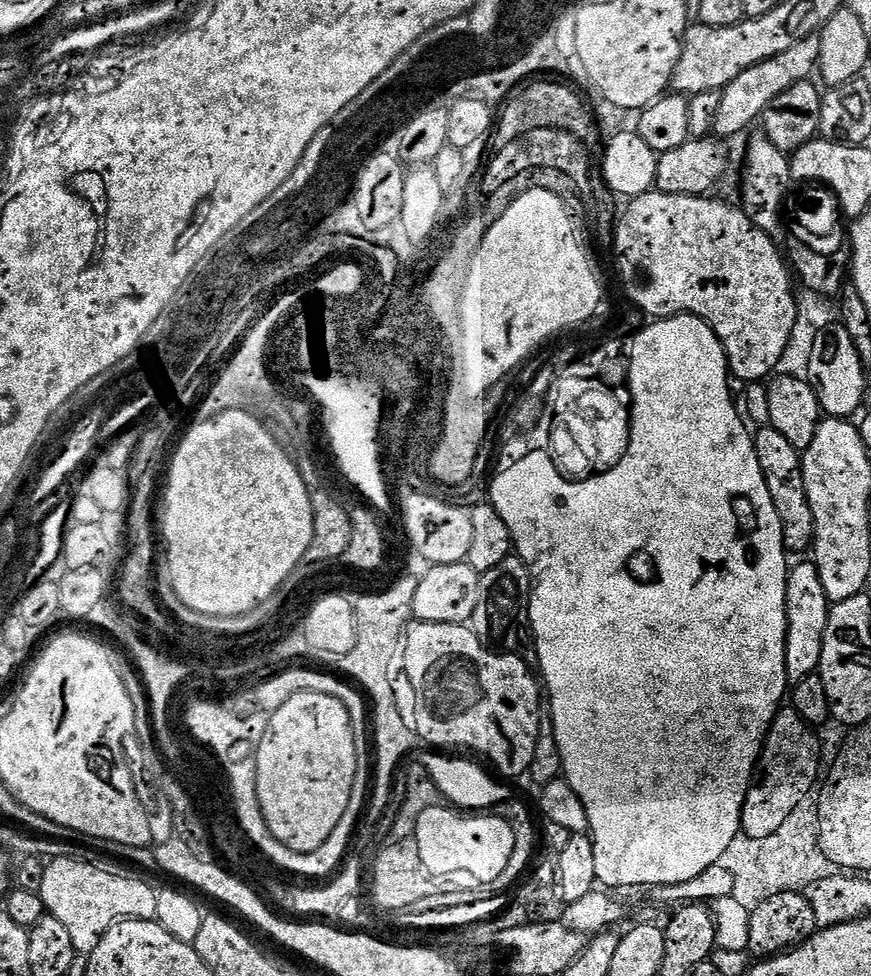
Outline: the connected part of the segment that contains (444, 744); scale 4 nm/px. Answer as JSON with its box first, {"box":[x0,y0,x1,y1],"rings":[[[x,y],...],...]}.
{"box":[402,622,542,777],"rings":[[[412,622],[403,633],[402,662],[403,660],[404,672],[416,691],[414,731],[423,743],[425,740],[428,746],[435,746],[440,750],[469,748],[470,751],[485,756],[497,768],[495,771],[501,777],[523,777],[527,773],[534,758],[534,746],[538,742],[542,688],[534,672],[532,677],[531,670],[524,665],[527,663],[521,657],[501,654],[483,644],[468,624]]]}

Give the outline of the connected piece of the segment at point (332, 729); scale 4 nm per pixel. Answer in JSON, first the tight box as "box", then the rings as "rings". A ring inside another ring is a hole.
{"box":[256,692,356,852],"rings":[[[295,692],[283,706],[278,706],[278,710],[268,716],[266,734],[262,734],[262,742],[256,751],[258,806],[262,808],[262,818],[266,820],[266,826],[270,830],[270,834],[278,842],[282,842],[282,846],[286,846],[295,852],[313,852],[318,850],[318,846],[322,846],[322,842],[326,842],[326,838],[330,838],[330,834],[334,834],[334,826],[338,826],[338,821],[341,820],[342,814],[346,814],[346,806],[350,806],[355,773],[356,743],[354,742],[354,732],[350,726],[350,714],[346,710],[346,706],[342,702],[338,702],[338,698],[334,698],[330,694]]]}

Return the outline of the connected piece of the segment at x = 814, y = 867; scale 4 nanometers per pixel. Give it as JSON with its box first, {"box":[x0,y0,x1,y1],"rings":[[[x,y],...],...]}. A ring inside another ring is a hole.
{"box":[718,787,838,911],"rings":[[[821,787],[811,788],[794,806],[793,813],[782,822],[782,829],[768,838],[750,838],[740,833],[726,846],[718,864],[734,879],[732,897],[752,911],[773,894],[797,890],[803,892],[813,881],[834,876],[838,869],[821,852],[821,819],[818,813]]]}

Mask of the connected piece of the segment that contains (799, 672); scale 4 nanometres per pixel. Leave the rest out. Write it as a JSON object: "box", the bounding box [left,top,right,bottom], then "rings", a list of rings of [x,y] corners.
{"box":[786,563,830,682],"rings":[[[793,563],[788,569],[786,582],[786,674],[795,682],[807,676],[817,675],[822,658],[822,642],[826,634],[830,601],[826,590],[822,590],[822,578],[815,563]]]}

